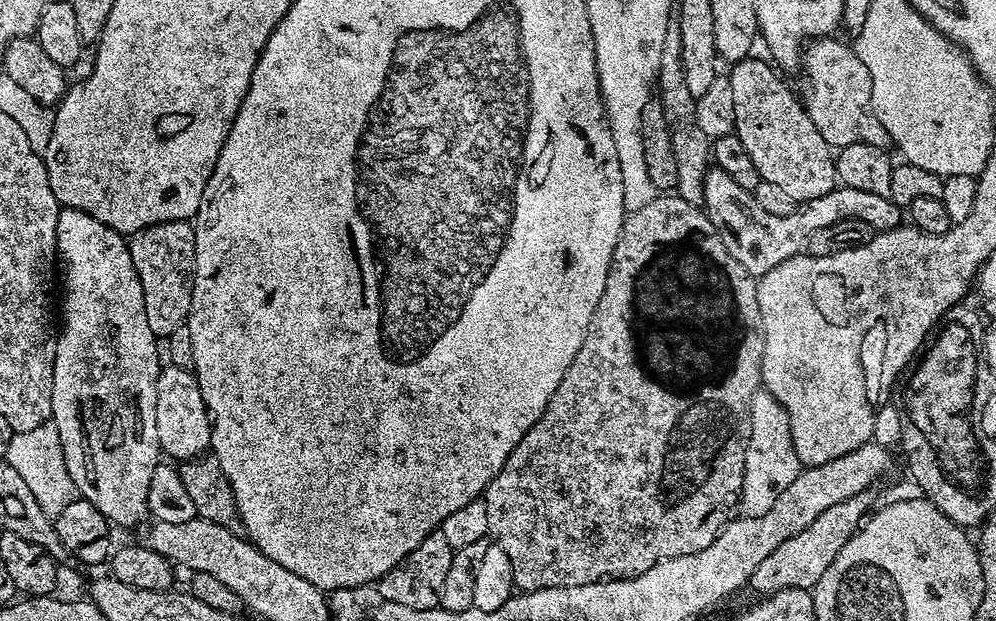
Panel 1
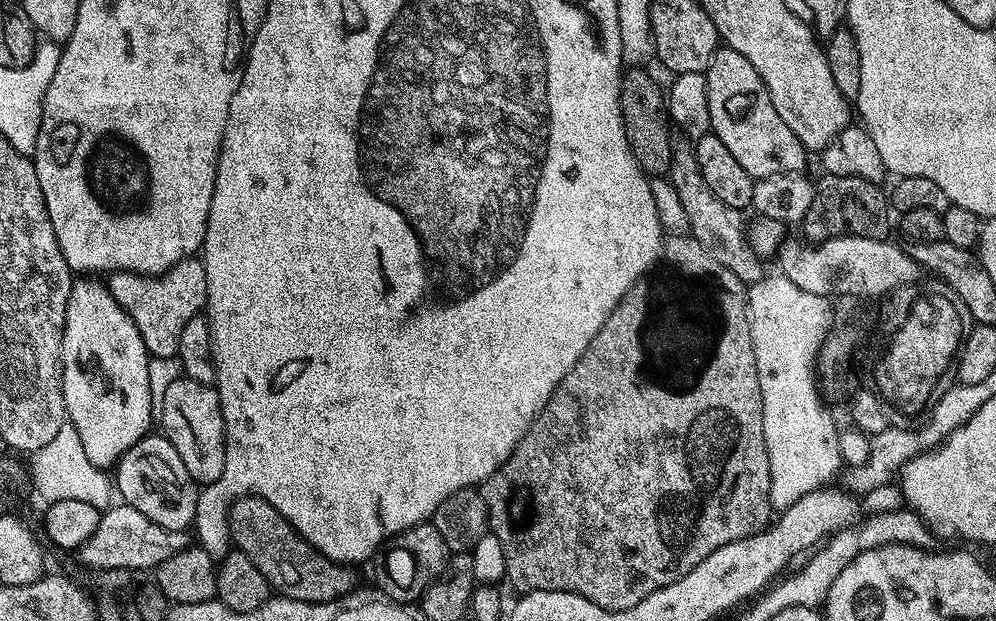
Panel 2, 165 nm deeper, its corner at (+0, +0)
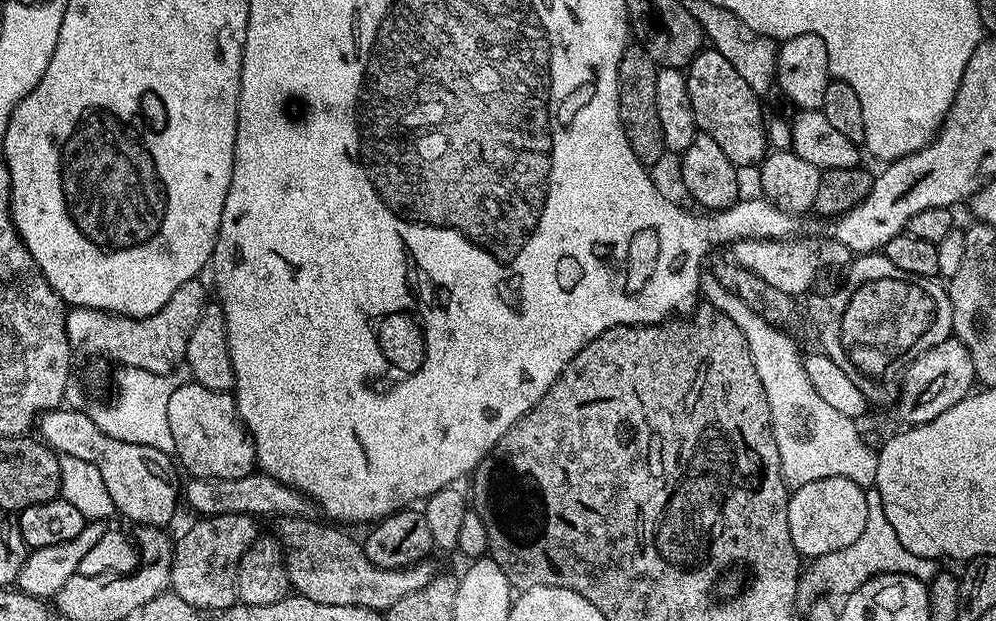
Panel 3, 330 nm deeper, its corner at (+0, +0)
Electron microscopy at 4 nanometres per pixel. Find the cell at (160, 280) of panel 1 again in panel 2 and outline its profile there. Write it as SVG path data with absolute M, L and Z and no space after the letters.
M200 258L179 260L169 272L155 278L138 276L134 272L114 272L107 277L106 283L114 302L118 302L132 319L149 357L176 356L178 338L186 322L201 315L208 303L206 270Z

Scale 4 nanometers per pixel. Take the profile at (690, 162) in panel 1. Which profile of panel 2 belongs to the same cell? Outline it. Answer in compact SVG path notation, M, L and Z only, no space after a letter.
M680 138L673 143L670 179L674 190L678 190L682 210L686 210L687 231L692 239L700 243L717 262L726 266L726 270L730 270L730 274L734 274L744 285L761 280L766 274L765 261L756 256L748 244L746 220L740 217L743 216L741 209L726 206L726 202L714 198L706 182L702 182L695 147L687 139Z

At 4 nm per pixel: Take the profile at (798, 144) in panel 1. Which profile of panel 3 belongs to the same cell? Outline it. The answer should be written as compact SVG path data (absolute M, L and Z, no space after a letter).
M711 46L701 50L688 64L686 75L690 106L694 106L697 129L703 135L714 138L714 142L718 142L718 147L722 149L722 154L726 154L732 164L759 165L769 147L765 132L766 115L760 109L761 97L746 84L742 75L734 70L734 66Z

